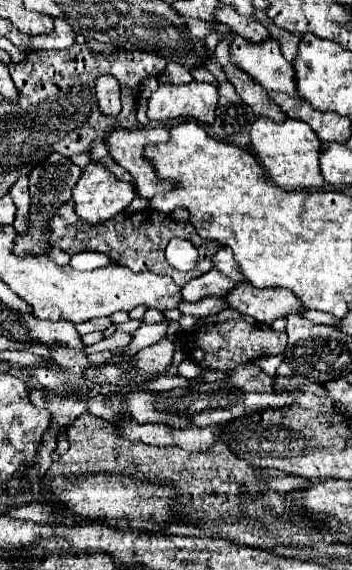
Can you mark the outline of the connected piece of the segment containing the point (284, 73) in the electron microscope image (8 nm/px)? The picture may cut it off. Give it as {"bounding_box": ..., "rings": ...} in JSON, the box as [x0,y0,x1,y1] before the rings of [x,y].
{"bounding_box":[230,33,300,97],"rings":[[[232,33],[230,61],[268,91],[282,91],[290,97],[300,97],[296,93],[296,83],[292,81],[292,63],[284,59],[280,45],[274,39],[252,45]]]}

